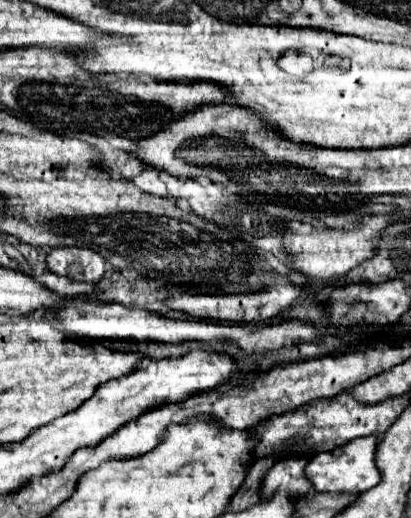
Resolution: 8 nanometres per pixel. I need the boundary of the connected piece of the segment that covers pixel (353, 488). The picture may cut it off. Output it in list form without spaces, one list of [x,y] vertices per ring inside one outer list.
[[[368,435],[368,437],[352,439],[350,443],[336,447],[332,451],[316,453],[306,465],[306,477],[310,479],[314,489],[322,493],[364,493],[380,481],[378,469],[374,467],[376,443],[378,439],[374,435]]]

